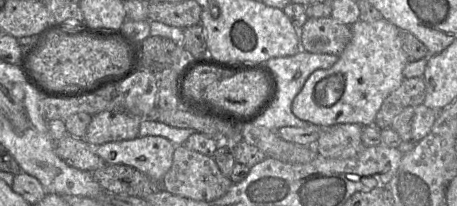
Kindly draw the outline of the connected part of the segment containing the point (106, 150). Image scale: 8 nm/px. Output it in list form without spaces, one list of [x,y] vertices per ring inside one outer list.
[[[139,136],[132,140],[105,143],[94,149],[106,164],[133,167],[161,186],[172,166],[176,145],[160,136]]]

